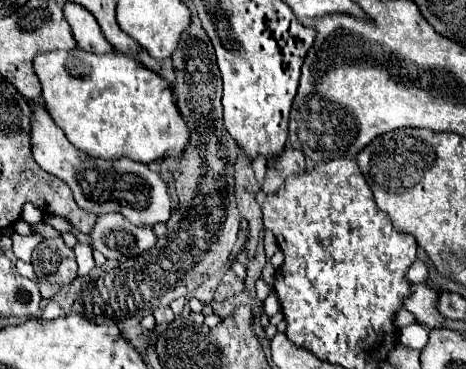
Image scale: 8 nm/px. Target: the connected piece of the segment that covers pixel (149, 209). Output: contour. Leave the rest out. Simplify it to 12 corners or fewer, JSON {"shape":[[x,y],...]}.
{"shape":[[30,103],[32,159],[80,209],[130,223],[170,219],[160,175],[132,159],[78,151]]}

